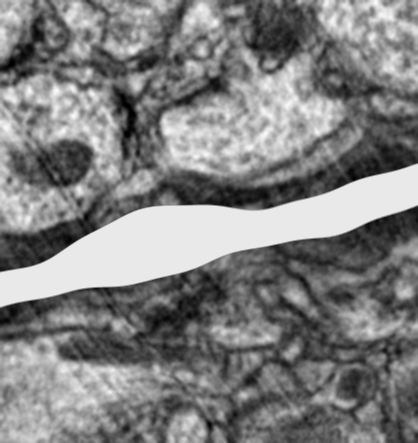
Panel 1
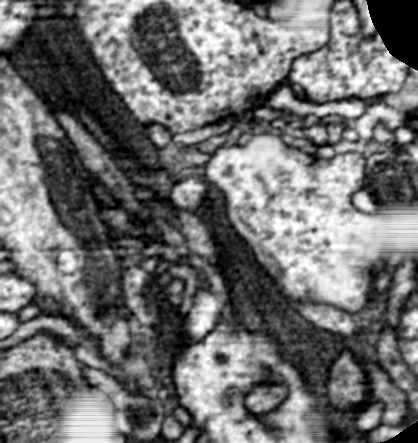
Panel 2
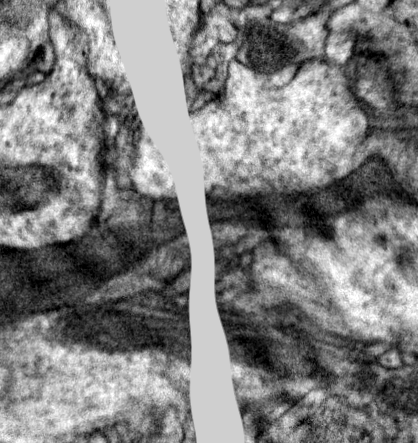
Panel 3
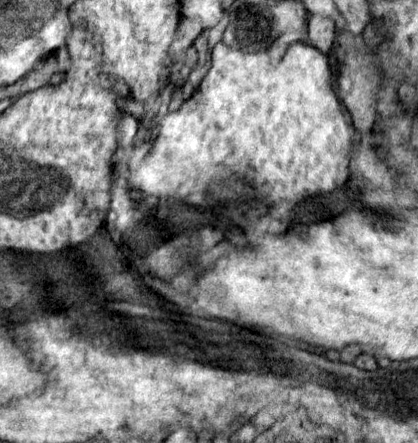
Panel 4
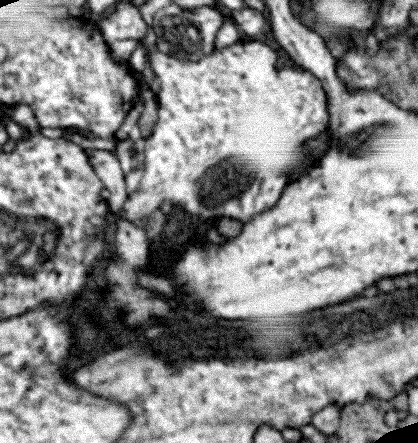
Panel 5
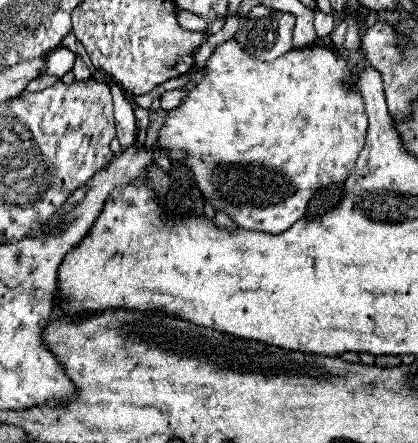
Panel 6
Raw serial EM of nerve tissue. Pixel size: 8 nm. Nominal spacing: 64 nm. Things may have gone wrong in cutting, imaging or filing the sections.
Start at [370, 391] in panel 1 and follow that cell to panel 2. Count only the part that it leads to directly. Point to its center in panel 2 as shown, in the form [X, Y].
[135, 416]

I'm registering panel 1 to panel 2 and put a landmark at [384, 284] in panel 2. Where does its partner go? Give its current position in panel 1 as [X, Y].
[344, 76]

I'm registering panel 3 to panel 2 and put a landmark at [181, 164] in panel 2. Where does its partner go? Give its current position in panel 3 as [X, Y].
[133, 221]

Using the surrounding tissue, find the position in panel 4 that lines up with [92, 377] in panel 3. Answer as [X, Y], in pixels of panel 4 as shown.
[95, 379]

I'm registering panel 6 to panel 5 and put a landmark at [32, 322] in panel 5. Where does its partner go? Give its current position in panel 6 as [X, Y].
[14, 259]

